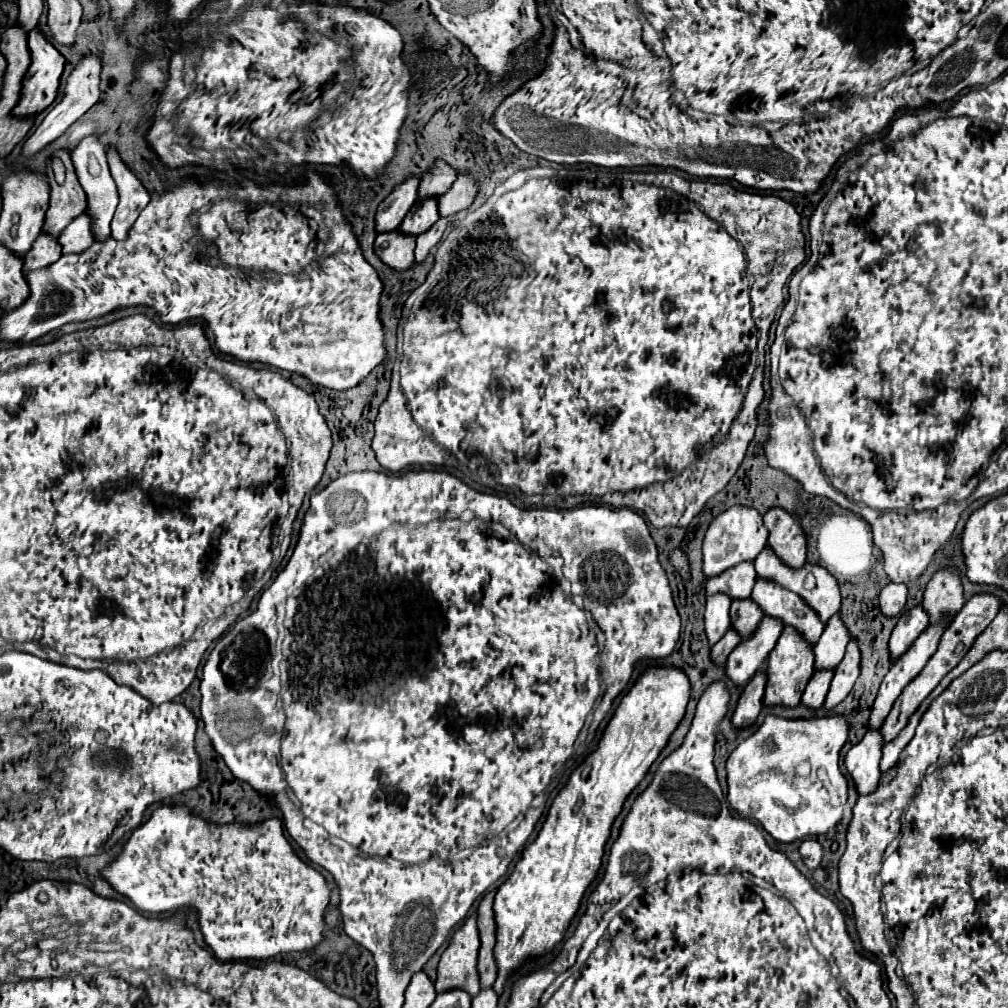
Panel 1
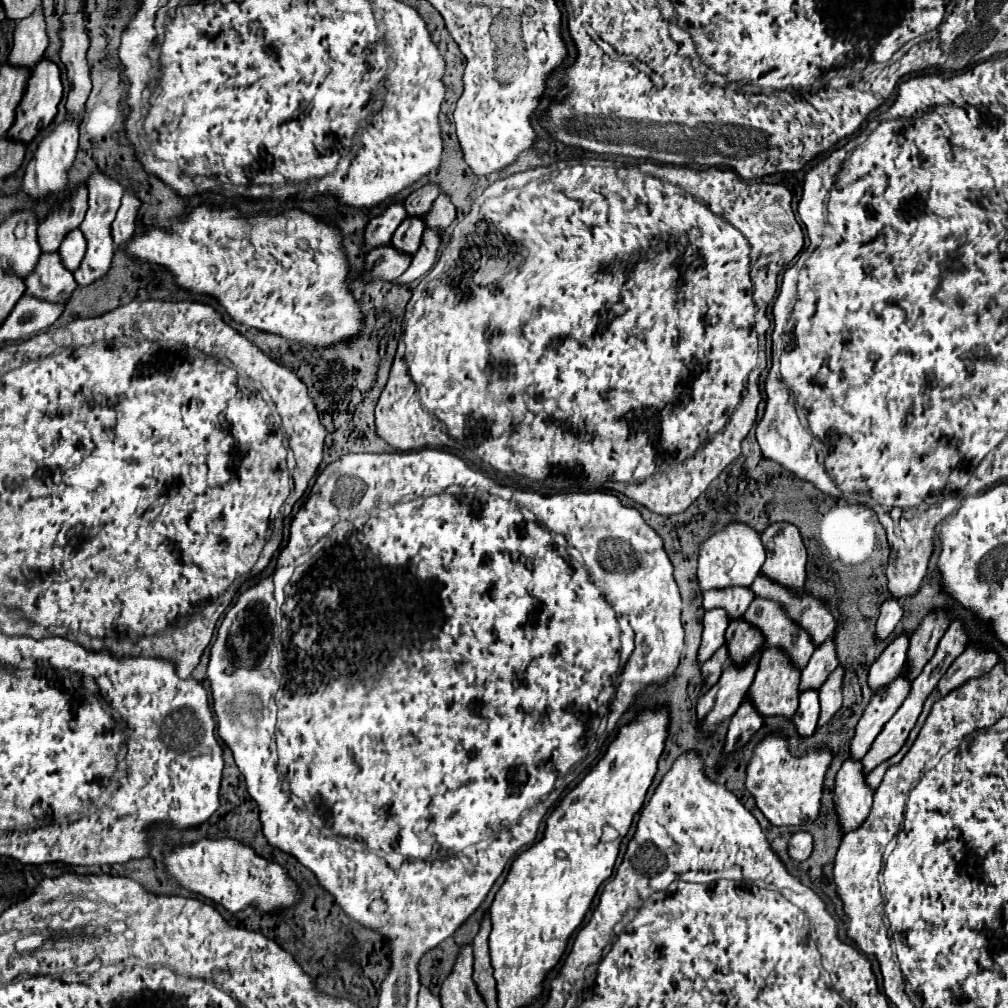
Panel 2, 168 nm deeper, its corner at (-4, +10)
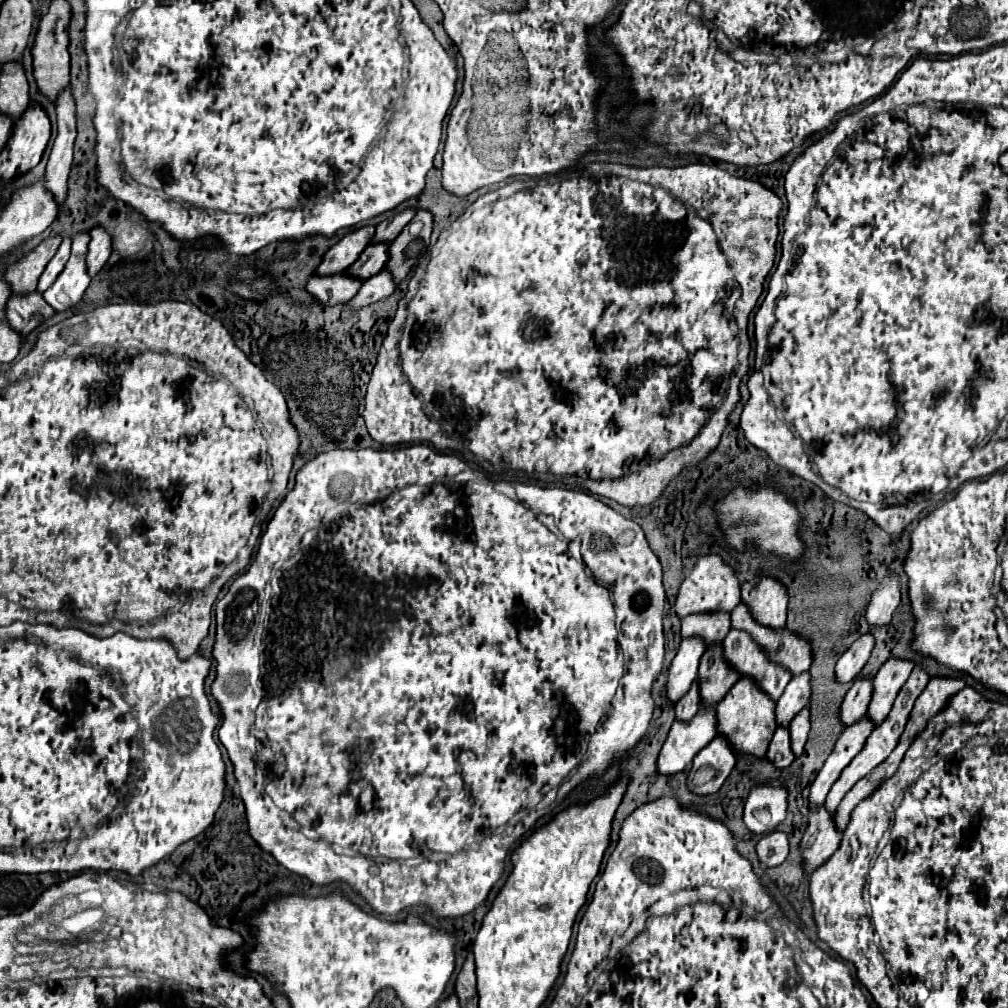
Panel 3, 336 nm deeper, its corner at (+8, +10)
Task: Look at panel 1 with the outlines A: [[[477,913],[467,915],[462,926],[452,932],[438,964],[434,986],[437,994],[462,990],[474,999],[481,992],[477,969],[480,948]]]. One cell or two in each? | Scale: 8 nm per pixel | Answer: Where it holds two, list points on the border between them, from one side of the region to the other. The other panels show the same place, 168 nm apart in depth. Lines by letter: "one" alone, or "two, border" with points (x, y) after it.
A: one

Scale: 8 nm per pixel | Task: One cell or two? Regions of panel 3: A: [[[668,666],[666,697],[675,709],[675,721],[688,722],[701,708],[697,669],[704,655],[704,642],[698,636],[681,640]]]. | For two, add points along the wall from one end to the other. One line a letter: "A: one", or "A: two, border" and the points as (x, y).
A: two, border (696, 681), (684, 693), (675, 705)

